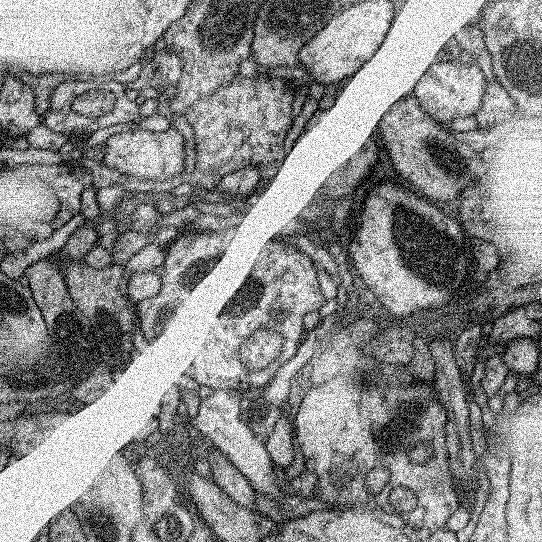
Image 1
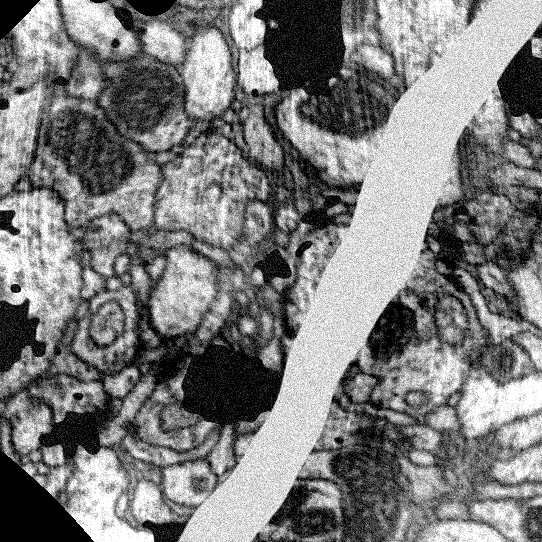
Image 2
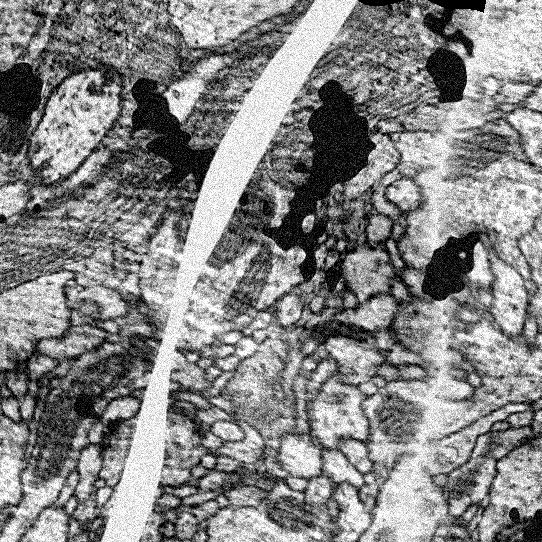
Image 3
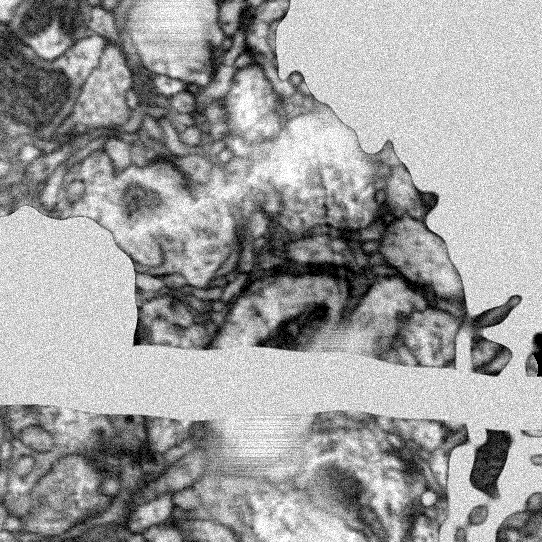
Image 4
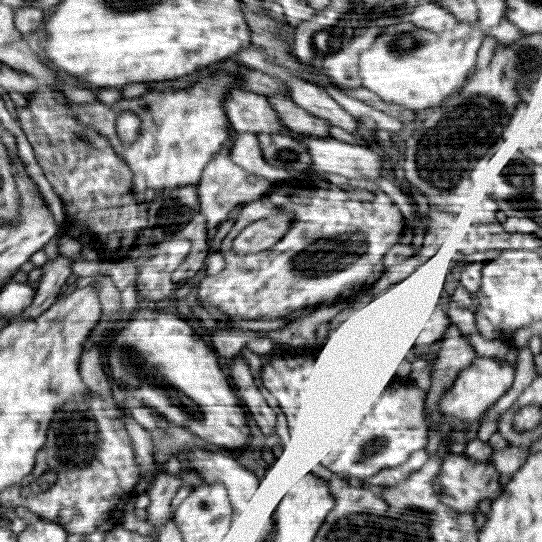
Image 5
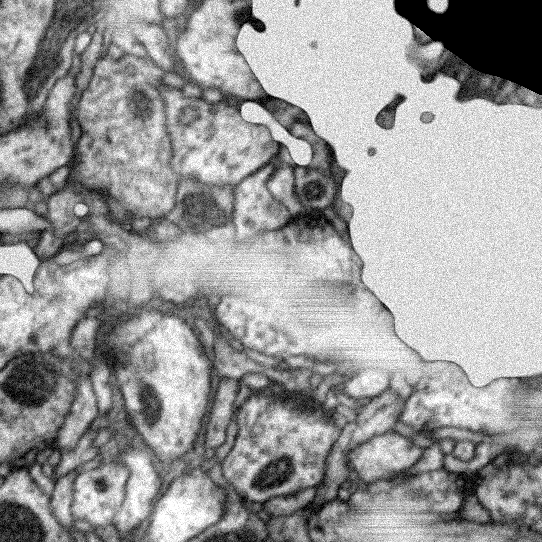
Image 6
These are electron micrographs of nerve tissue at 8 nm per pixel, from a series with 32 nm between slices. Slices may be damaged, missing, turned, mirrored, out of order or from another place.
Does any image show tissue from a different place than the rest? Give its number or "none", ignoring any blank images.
3

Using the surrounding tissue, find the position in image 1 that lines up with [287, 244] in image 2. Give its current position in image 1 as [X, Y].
[240, 214]

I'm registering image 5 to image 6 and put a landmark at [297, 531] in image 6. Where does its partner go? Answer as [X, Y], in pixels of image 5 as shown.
[423, 498]

